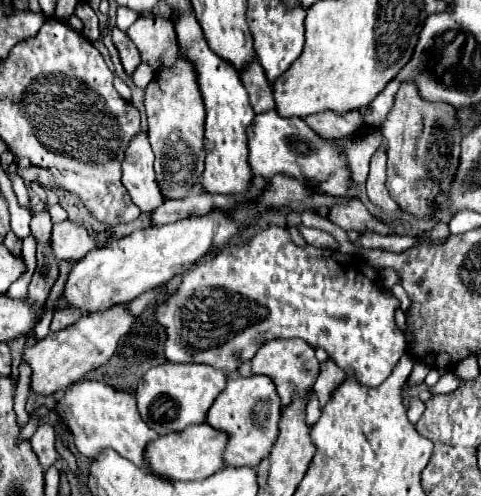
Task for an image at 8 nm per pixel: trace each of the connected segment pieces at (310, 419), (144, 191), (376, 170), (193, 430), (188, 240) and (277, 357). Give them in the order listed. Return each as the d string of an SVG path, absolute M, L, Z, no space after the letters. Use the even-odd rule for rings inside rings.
M312 392L310 402L308 402L308 406L306 406L306 426L312 428L312 426L318 422L318 418L320 418L320 406L318 406L316 394Z
M140 132L136 140L132 140L132 144L128 146L126 158L122 162L122 184L128 190L132 202L144 214L154 212L166 200L156 182L152 162L154 156L148 144L148 136L146 132Z
M378 150L370 162L370 174L366 180L368 198L374 206L380 206L384 212L398 212L398 204L390 198L386 190L386 152Z
M208 424L188 426L182 432L172 432L166 436L158 436L156 440L148 442L144 460L148 460L148 468L168 480L204 480L224 468L222 454L224 454L226 436L224 432L216 432L208 428Z
M210 212L208 216L200 218L136 230L126 238L114 240L108 246L88 252L84 260L78 260L70 270L64 290L60 298L54 300L52 308L78 308L82 314L92 314L112 308L116 304L128 304L142 292L158 288L174 276L186 272L200 258L208 256L214 248L226 246L232 236L236 236L244 228L246 224L236 224L236 220L228 220L228 216Z
M272 340L264 344L248 364L240 366L240 374L242 376L264 374L272 378L272 382L276 384L276 392L282 400L282 408L286 408L292 402L294 394L306 396L312 390L316 376L320 374L320 364L314 356L314 350L308 344L304 344L304 340Z

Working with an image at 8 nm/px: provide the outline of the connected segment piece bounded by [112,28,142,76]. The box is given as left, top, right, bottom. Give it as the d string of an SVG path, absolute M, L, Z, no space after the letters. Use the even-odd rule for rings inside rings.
M112 28L112 42L114 42L114 46L116 46L118 54L120 54L120 62L124 66L124 72L128 76L132 76L136 66L142 62L138 48L132 44L132 40L120 28Z

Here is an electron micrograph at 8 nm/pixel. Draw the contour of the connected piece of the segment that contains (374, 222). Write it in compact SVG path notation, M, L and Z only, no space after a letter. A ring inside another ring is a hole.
M354 198L350 204L336 204L330 210L328 218L334 224L338 224L342 230L346 230L346 232L354 230L354 232L362 234L362 232L370 230L370 232L384 234L384 236L386 234L394 234L394 230L388 224L380 222L378 218L374 218L358 198Z

